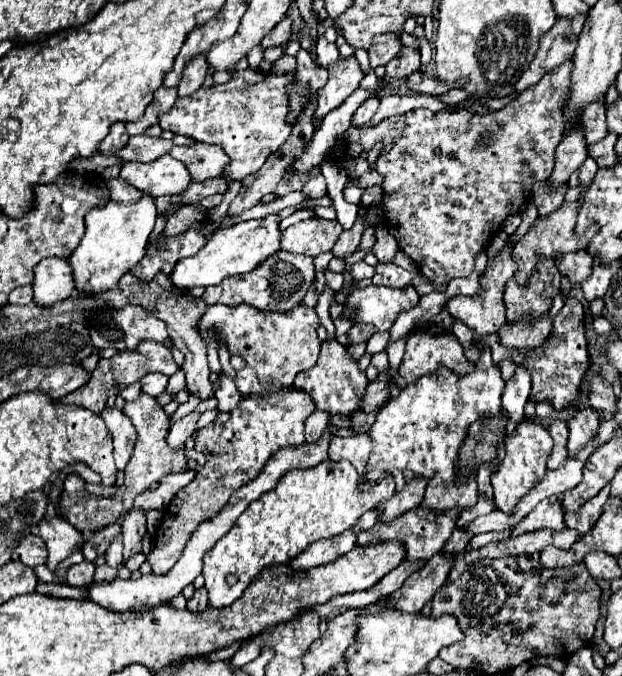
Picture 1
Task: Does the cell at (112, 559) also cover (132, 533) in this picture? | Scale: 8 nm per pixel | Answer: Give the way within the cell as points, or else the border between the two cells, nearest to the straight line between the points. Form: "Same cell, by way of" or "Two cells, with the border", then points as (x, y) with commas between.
Two cells, with the border (121, 534), (123, 543), (123, 564)

